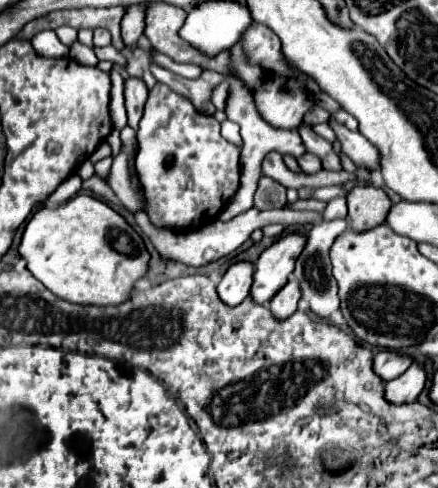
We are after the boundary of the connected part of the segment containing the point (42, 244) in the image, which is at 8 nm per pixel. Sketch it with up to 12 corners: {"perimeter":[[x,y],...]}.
{"perimeter":[[79,194],[39,206],[19,246],[73,304],[117,306],[147,272],[141,236]]}

